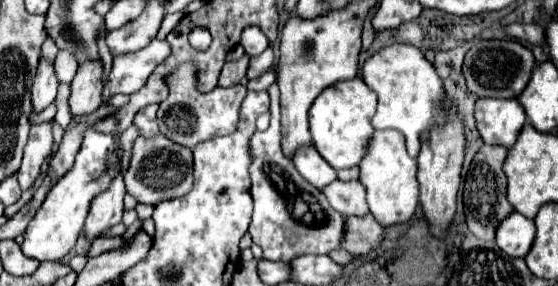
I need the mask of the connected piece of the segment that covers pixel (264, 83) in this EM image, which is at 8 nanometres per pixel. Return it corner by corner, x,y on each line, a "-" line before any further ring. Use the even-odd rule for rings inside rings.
271,70
271,72
267,72
267,74
259,76
259,78
255,78
255,80
249,80
247,90
267,90
273,82
275,82
275,72

